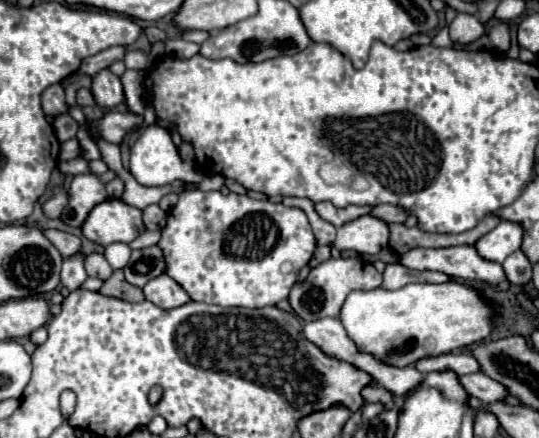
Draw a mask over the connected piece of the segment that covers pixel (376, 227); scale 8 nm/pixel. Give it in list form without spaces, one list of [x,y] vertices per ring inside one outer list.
[[[359,216],[337,228],[337,238],[333,246],[337,250],[353,250],[359,254],[379,254],[389,242],[389,226],[379,222],[379,218]]]

